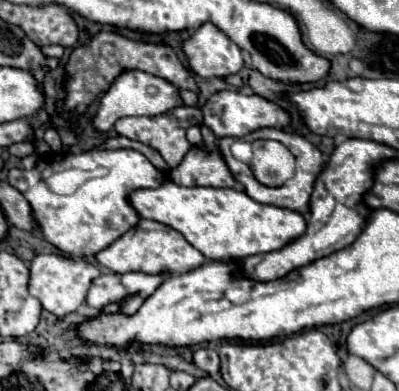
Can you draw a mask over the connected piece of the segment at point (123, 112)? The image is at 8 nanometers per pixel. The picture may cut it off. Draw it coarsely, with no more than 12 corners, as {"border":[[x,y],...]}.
{"border":[[128,70],[102,96],[92,128],[182,104],[178,88]]}

